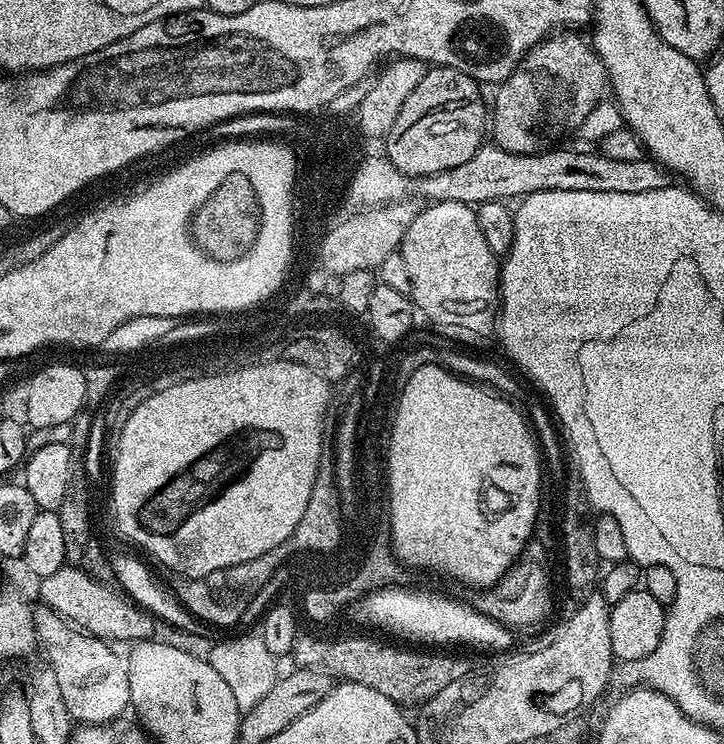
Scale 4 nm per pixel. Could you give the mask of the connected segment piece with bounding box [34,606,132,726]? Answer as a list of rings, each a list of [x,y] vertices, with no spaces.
[[[47,606],[37,607],[34,613],[42,652],[48,655],[46,663],[58,676],[62,699],[73,721],[81,725],[103,726],[121,719],[132,703],[127,659],[123,655],[119,656],[109,641],[77,630]]]

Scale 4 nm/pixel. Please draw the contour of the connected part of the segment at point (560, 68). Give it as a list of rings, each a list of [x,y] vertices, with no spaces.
[[[560,30],[541,40],[525,54],[514,74],[495,89],[496,101],[490,104],[490,136],[499,148],[523,156],[541,151],[571,128],[579,129],[586,122],[586,114],[605,99],[604,63],[580,35],[576,30]]]

